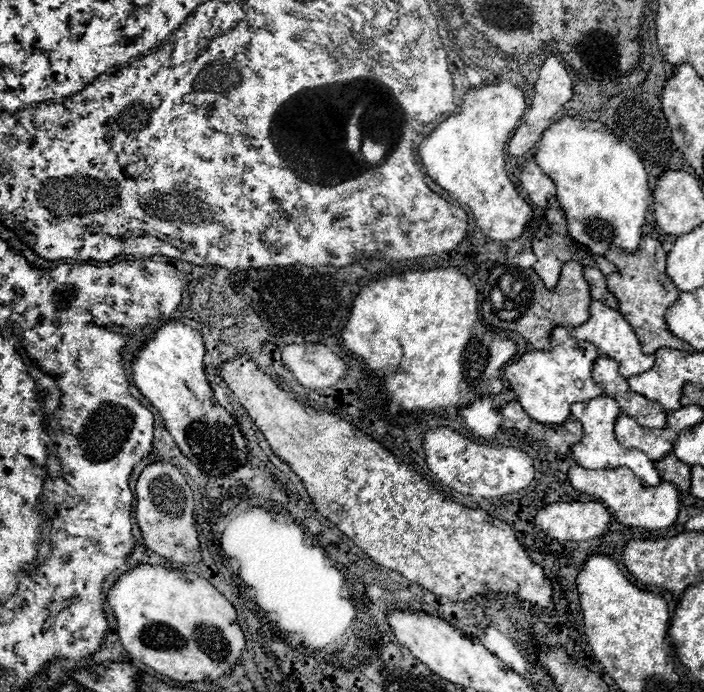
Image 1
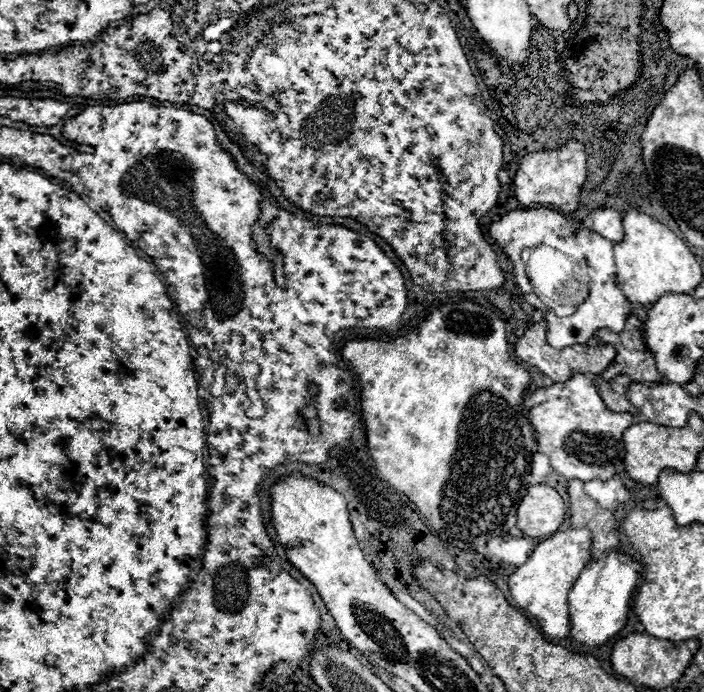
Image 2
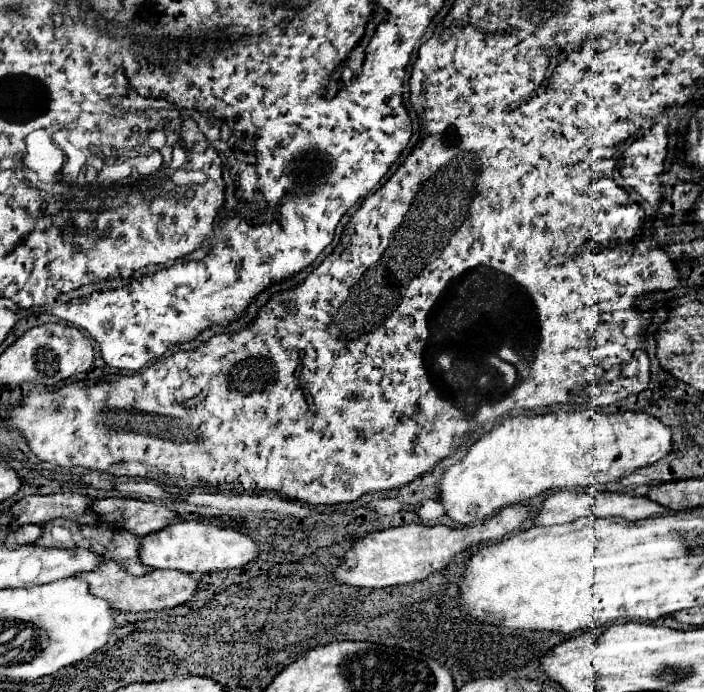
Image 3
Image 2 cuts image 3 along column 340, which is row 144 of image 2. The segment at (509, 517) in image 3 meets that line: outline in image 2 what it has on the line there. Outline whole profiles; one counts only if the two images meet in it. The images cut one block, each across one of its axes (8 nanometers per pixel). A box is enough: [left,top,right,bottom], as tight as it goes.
[514,138,586,212]

